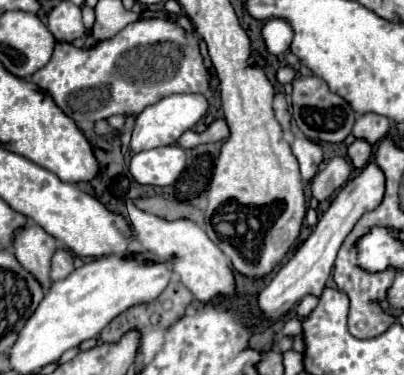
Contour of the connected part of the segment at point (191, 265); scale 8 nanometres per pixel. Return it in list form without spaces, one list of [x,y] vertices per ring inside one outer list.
[[[126,202],[128,206],[128,220],[136,232],[136,240],[142,250],[156,254],[158,258],[170,258],[176,256],[170,262],[170,268],[180,274],[182,284],[194,294],[196,300],[200,302],[210,302],[216,296],[226,296],[234,294],[234,274],[228,266],[228,258],[224,252],[208,238],[208,234],[194,224],[192,220],[174,220],[168,222],[160,216],[148,214],[140,208],[134,206],[134,202]]]

